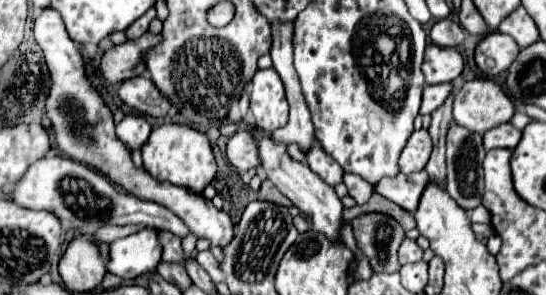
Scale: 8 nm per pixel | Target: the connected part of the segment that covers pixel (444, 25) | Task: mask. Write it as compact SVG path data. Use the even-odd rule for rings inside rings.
M444 18L444 20L438 20L434 24L434 28L430 32L430 38L438 46L458 48L462 44L462 40L464 40L464 30L454 18Z

